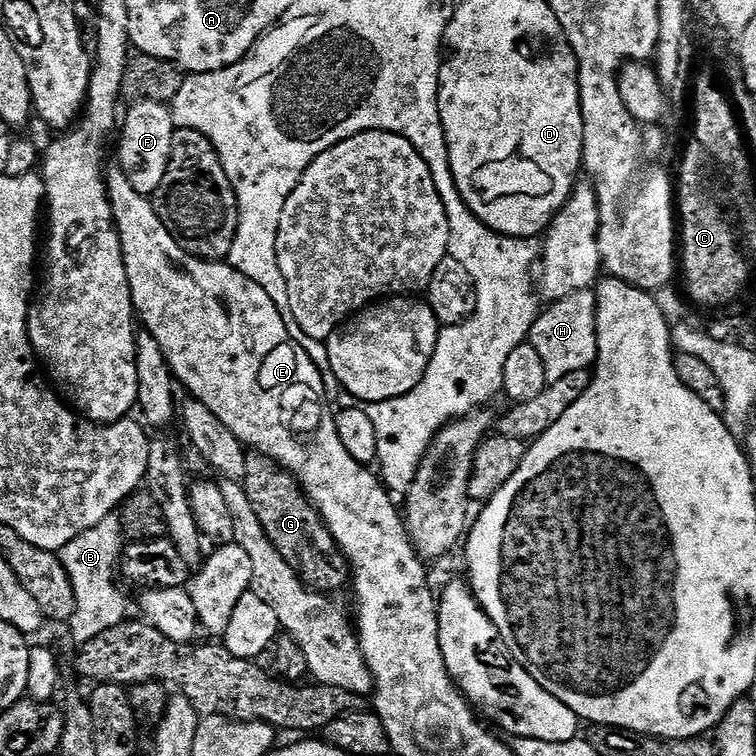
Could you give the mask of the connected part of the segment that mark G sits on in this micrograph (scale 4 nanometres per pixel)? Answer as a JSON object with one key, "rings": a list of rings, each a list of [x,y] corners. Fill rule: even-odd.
{"rings":[[[252,454],[246,462],[242,483],[246,498],[250,498],[250,506],[254,506],[254,514],[258,514],[258,522],[262,522],[262,530],[266,530],[266,538],[274,542],[274,550],[290,562],[307,588],[314,592],[336,594],[332,592],[349,587],[350,565],[343,550],[324,525],[320,511],[291,474],[283,471],[270,457]]]}

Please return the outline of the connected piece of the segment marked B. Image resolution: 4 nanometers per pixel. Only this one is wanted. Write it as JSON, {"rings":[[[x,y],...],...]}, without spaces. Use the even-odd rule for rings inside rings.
{"rings":[[[113,514],[98,522],[97,526],[78,534],[78,537],[71,539],[58,553],[74,588],[75,610],[69,620],[68,630],[77,645],[93,641],[99,634],[104,634],[106,630],[127,619],[128,604],[116,584],[123,549],[124,535],[120,518]]]}

